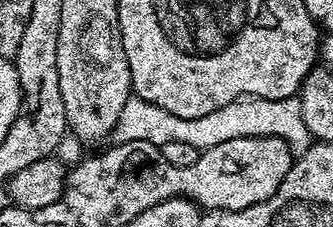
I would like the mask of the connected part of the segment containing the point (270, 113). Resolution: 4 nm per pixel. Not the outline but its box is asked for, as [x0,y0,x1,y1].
[111,95,315,158]

